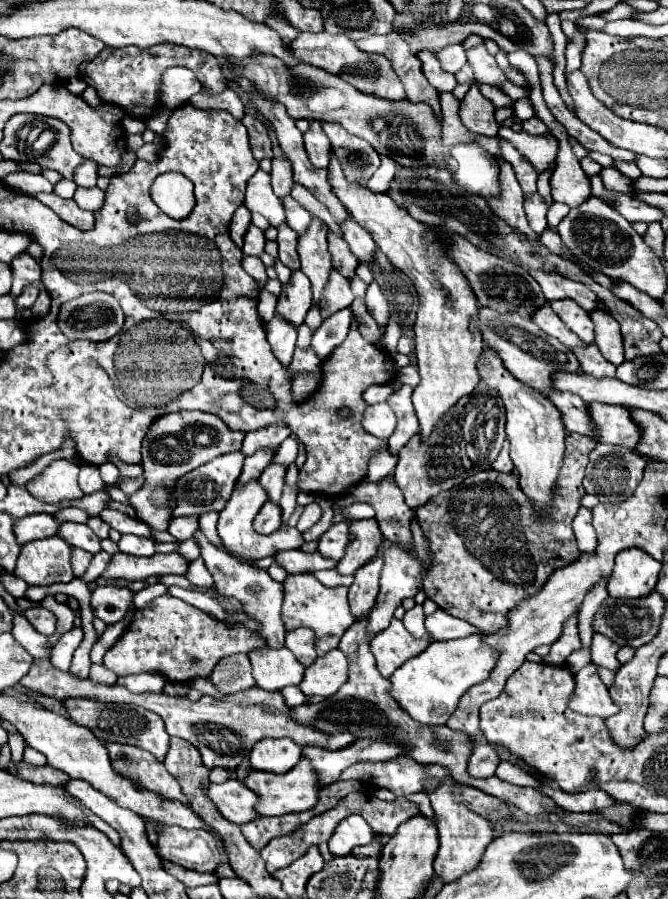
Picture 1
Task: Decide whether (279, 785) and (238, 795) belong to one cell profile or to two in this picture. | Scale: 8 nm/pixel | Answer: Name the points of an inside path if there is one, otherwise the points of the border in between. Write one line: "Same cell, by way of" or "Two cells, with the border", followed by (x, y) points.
Two cells, with the border (241, 782), (246, 788), (257, 794), (255, 809), (259, 817)

